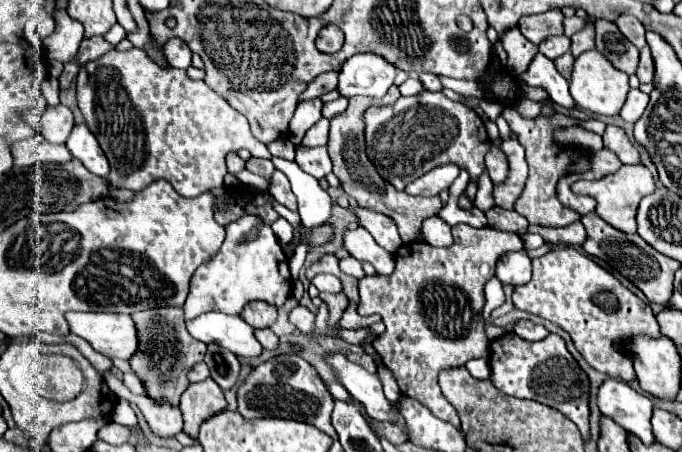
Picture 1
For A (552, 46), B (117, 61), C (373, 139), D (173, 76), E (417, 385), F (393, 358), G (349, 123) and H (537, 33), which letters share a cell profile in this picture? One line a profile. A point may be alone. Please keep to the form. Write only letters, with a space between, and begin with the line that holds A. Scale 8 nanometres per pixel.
A
B D
C
E F
G
H

